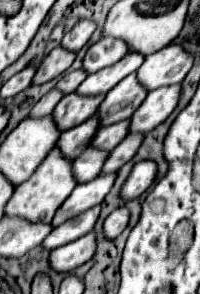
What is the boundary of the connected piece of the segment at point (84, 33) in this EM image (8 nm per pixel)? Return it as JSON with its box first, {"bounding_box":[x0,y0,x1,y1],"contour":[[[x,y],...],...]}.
{"bounding_box":[60,20,96,52],"contour":[[[80,20],[70,32],[64,34],[60,46],[62,46],[64,50],[68,50],[68,52],[78,52],[78,50],[90,40],[94,28],[96,28],[94,22],[90,22],[90,20]]]}

